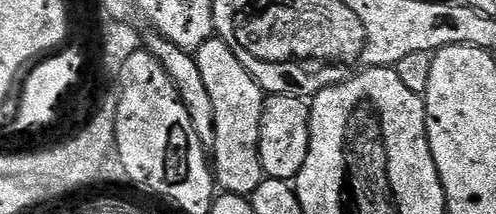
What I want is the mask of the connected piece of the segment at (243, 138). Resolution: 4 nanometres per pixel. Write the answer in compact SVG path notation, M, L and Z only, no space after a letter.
M218 36L205 40L205 44L201 44L201 48L194 51L193 57L201 72L205 88L208 89L209 96L213 99L213 132L215 135L213 144L209 147L209 158L213 163L215 185L224 194L236 194L242 198L250 198L253 192L257 192L257 188L263 183L265 177L259 151L265 91L257 84L257 80L253 80L253 76L249 76L245 64L241 64L241 60L237 60L233 48L229 48L229 44L225 44L225 40L221 40Z

